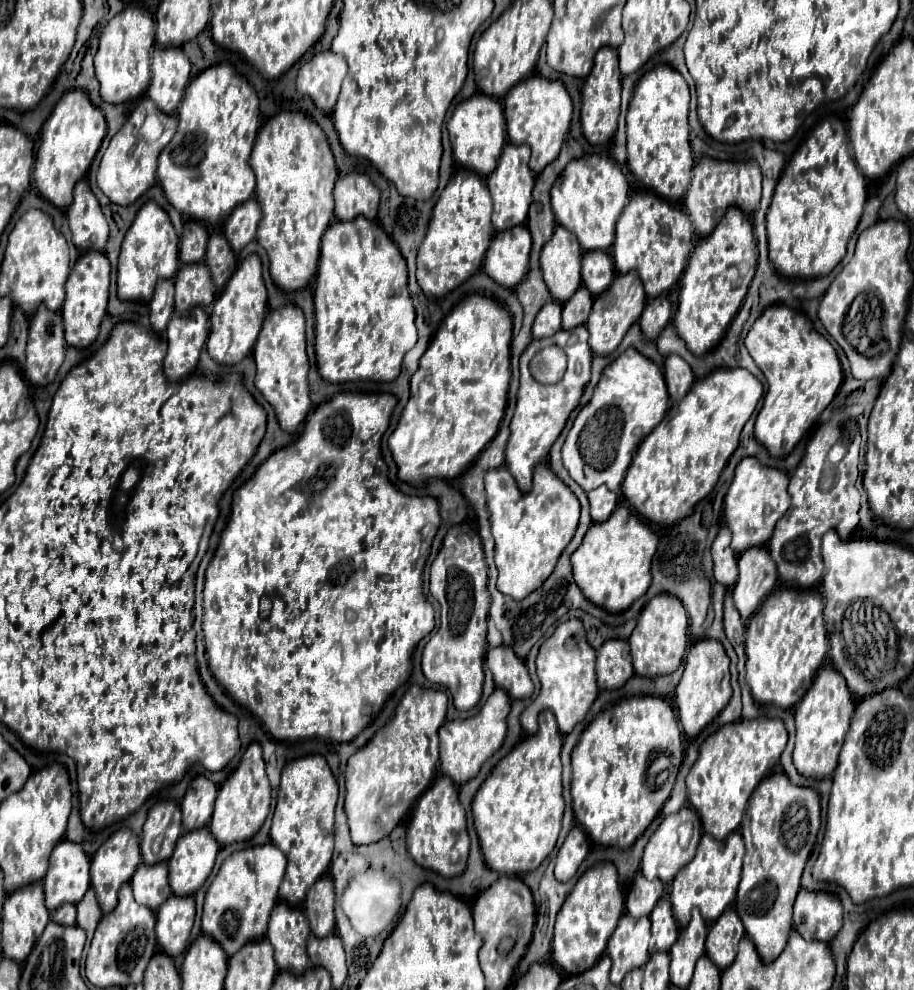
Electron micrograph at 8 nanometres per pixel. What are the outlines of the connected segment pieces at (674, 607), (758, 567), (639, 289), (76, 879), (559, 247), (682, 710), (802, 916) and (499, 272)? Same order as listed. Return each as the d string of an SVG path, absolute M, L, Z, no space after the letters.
M663 592L657 594L653 600L649 600L629 638L635 672L649 678L673 672L683 662L683 656L687 652L687 644L689 644L687 626L689 626L689 618L679 598Z
M753 546L739 554L739 578L733 586L733 600L743 620L747 620L767 594L775 588L777 572L767 548Z
M637 272L615 274L615 280L611 282L611 286L605 292L601 292L599 296L595 296L595 302L593 302L589 320L587 320L589 346L591 346L593 354L607 356L619 346L619 342L623 340L629 326L641 316L641 312L645 308L645 300L647 300L647 294L643 290L643 282L639 280Z
M61 840L51 852L49 870L43 878L45 904L49 912L65 902L77 904L89 886L89 856L83 852L81 844Z
M557 226L555 236L543 246L539 256L543 280L555 302L567 302L581 284L581 246L567 228Z
M699 640L689 648L685 670L681 682L675 688L675 704L679 712L679 722L687 736L697 736L729 702L731 686L729 686L729 656L725 654L723 644L719 640Z
M805 888L799 890L793 912L793 924L805 940L831 942L835 932L839 932L843 924L841 920L843 910L837 894L811 892Z
M525 226L497 232L485 256L485 272L501 286L515 288L527 274L531 252L531 234Z

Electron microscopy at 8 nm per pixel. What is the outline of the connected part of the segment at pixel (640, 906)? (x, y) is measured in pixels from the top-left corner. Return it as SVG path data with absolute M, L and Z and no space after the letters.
M637 874L637 878L633 880L633 886L627 894L627 912L635 918L639 916L649 916L655 902L661 898L661 894L665 892L665 884L655 878L655 880L647 880L643 874Z

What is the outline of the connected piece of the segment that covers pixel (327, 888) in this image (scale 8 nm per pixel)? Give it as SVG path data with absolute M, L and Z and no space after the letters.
M329 876L311 886L303 906L315 936L329 936L335 930L335 886Z

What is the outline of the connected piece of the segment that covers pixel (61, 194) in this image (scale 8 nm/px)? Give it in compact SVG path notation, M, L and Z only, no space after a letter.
M69 90L53 108L51 116L45 120L41 130L41 146L35 158L33 178L39 192L53 202L57 208L67 208L73 200L73 186L79 178L83 178L95 158L101 140L105 136L107 124L105 116L99 108L95 108L85 90Z

